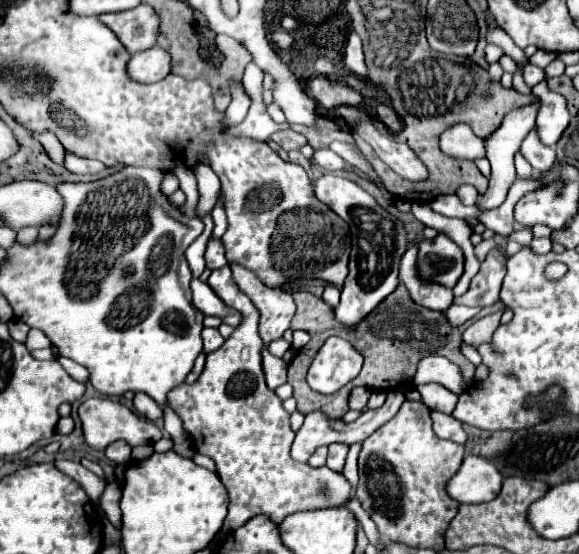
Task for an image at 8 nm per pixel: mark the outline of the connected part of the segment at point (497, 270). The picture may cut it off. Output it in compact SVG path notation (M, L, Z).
M498 250L488 252L486 260L480 266L480 272L472 278L468 292L454 298L454 302L464 306L478 306L478 308L494 306L496 302L500 302L498 294L504 274L506 274L506 258Z

